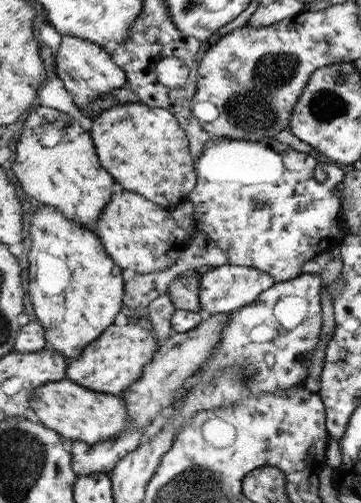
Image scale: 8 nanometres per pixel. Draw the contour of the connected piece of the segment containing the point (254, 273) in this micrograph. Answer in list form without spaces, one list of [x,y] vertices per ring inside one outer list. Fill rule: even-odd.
[[[224,265],[213,269],[202,276],[201,299],[205,312],[211,314],[230,313],[242,309],[254,302],[264,291],[275,283],[273,276],[255,267],[243,265]]]

